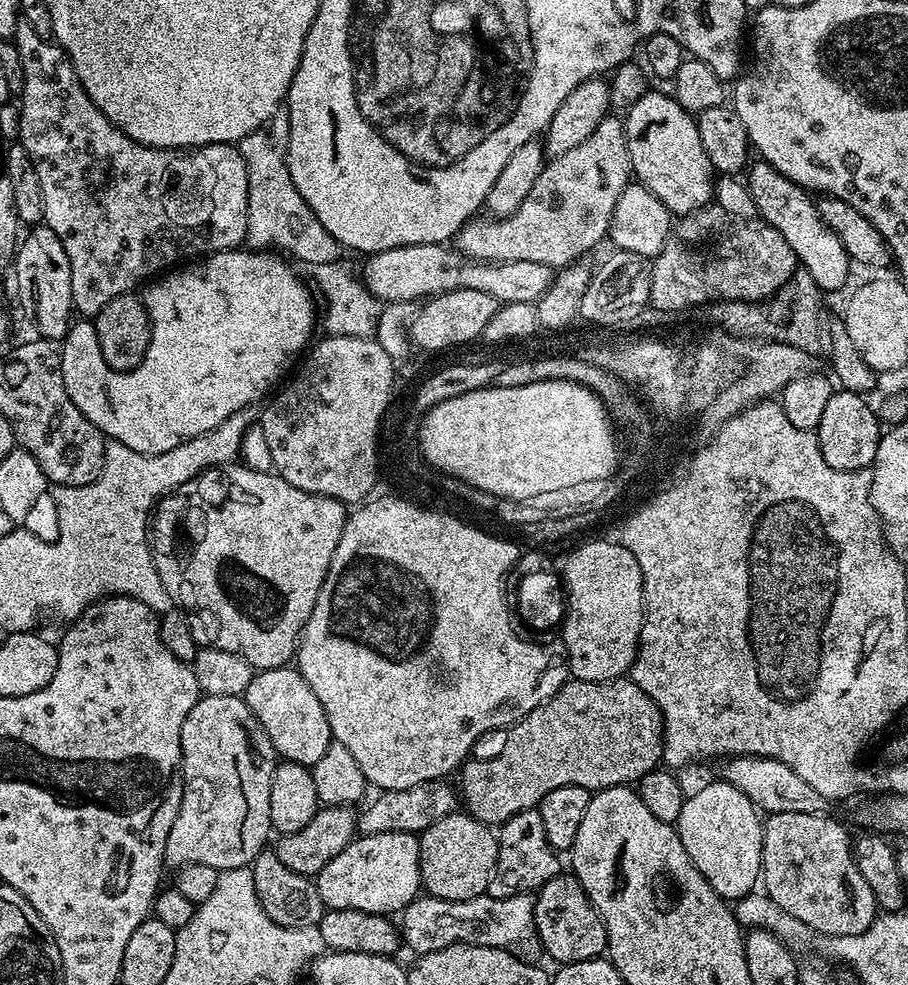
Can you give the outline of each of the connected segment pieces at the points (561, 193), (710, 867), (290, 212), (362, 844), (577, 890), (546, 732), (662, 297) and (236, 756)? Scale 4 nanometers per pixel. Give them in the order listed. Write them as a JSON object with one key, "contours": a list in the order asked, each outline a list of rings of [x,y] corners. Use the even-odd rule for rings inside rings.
{"contours":[[[[609,114],[604,117],[603,122],[594,130],[594,134],[590,134],[590,138],[586,138],[586,142],[574,146],[574,150],[566,150],[566,154],[549,159],[544,165],[542,174],[538,174],[538,182],[534,182],[534,187],[530,189],[530,194],[526,194],[526,198],[522,202],[522,206],[518,206],[518,210],[514,210],[514,214],[497,219],[493,222],[491,219],[480,220],[481,218],[473,218],[460,229],[455,237],[454,244],[460,252],[473,260],[482,260],[485,262],[503,262],[505,260],[521,260],[522,262],[542,262],[546,266],[550,266],[553,270],[559,270],[575,264],[584,255],[599,242],[608,236],[608,227],[612,221],[614,214],[614,206],[618,206],[618,198],[622,194],[622,190],[633,179],[632,163],[630,162],[630,150],[626,142],[626,134],[624,133],[624,122],[619,115]]],[[[716,778],[713,784],[704,784],[696,793],[689,795],[682,806],[682,814],[678,814],[674,825],[678,838],[682,838],[682,846],[686,846],[686,854],[690,854],[690,862],[698,866],[702,878],[710,882],[710,886],[719,896],[729,902],[740,900],[757,887],[762,876],[762,838],[764,837],[764,820],[761,813],[734,786],[730,786],[722,778]]],[[[284,106],[261,128],[238,141],[248,179],[248,229],[244,235],[247,247],[252,250],[279,250],[293,261],[301,260],[304,266],[334,262],[341,259],[342,245],[330,230],[326,230],[326,226],[322,226],[322,222],[318,222],[318,214],[314,214],[302,194],[298,194],[298,186],[294,186],[294,178],[290,178],[289,146],[290,118]]],[[[410,832],[357,835],[344,847],[342,854],[338,854],[338,858],[330,858],[330,862],[326,862],[326,866],[316,875],[314,881],[325,909],[337,908],[338,910],[358,910],[381,914],[403,913],[404,907],[422,892],[419,839]]],[[[561,874],[550,878],[535,893],[536,929],[540,935],[540,946],[557,961],[557,965],[586,962],[605,955],[608,935],[602,917],[596,913],[575,875]]],[[[575,678],[569,679],[549,700],[542,702],[534,710],[530,710],[530,714],[526,714],[521,720],[511,725],[507,729],[506,735],[508,737],[505,738],[504,745],[501,746],[500,753],[497,756],[492,756],[489,760],[469,758],[464,761],[458,772],[458,777],[460,776],[458,792],[462,797],[463,807],[469,816],[489,826],[505,824],[510,818],[514,818],[514,814],[539,806],[542,798],[546,798],[546,794],[571,784],[589,790],[635,785],[647,772],[654,771],[664,759],[664,716],[660,713],[658,705],[631,678],[603,680],[602,682],[590,682],[589,680],[578,680]]],[[[717,204],[708,205],[705,208],[700,208],[698,211],[690,212],[685,216],[679,217],[672,225],[671,230],[667,234],[666,242],[663,244],[662,250],[653,259],[650,266],[651,271],[651,298],[649,305],[651,308],[660,311],[660,314],[674,314],[670,312],[680,312],[686,308],[694,306],[698,308],[709,303],[717,303],[721,300],[744,300],[746,302],[767,301],[770,297],[776,294],[777,290],[791,278],[793,273],[797,271],[798,261],[796,255],[786,243],[786,238],[770,227],[769,224],[763,222],[755,222],[749,220],[738,219],[738,217],[730,214]]],[[[205,696],[186,714],[186,722],[182,722],[182,742],[180,743],[180,769],[184,772],[184,793],[178,806],[178,818],[174,818],[174,826],[170,826],[170,834],[166,838],[166,850],[164,851],[164,863],[169,869],[179,870],[187,864],[201,864],[202,866],[214,866],[217,870],[226,868],[246,868],[269,843],[268,832],[273,831],[270,822],[270,782],[274,778],[274,770],[278,763],[278,757],[266,730],[254,718],[250,706],[243,696]]]]}

